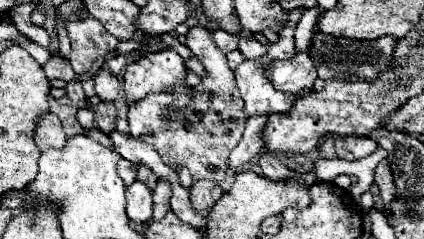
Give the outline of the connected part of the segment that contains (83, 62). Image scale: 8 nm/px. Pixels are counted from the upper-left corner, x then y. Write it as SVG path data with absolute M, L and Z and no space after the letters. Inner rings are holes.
M92 17L84 21L66 23L66 31L72 41L72 55L68 61L72 63L72 69L78 75L88 73L94 61L116 51L120 43L116 41L116 37L110 37L110 33L104 31L98 19L92 19Z

